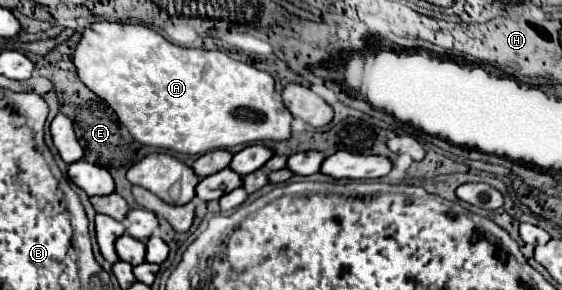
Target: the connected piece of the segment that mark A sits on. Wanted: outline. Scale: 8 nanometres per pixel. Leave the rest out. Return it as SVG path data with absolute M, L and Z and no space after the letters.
M95 22L85 26L81 40L77 42L73 54L73 64L77 70L79 80L91 90L95 92L99 98L103 98L119 116L119 122L129 130L129 134L133 136L133 140L145 144L145 146L155 146L155 148L163 148L163 150L171 150L171 152L179 152L179 154L207 154L211 150L227 150L233 148L237 144L255 144L255 142L265 142L265 140L287 140L291 136L291 112L287 112L287 108L283 106L281 98L275 94L275 84L273 78L267 72L261 72L249 64L231 60L227 54L223 54L221 50L193 50L193 48L181 48L177 44L171 44L169 40L165 40L159 32L141 26L141 24L121 24L121 22Z

